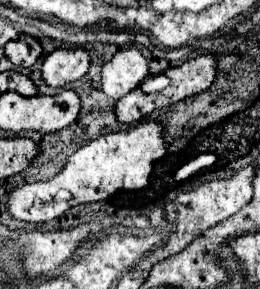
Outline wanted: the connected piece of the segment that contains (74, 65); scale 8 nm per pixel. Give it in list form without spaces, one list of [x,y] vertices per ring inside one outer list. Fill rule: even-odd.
[[[56,48],[42,64],[42,78],[48,86],[64,86],[82,78],[90,68],[90,54],[84,48]]]

